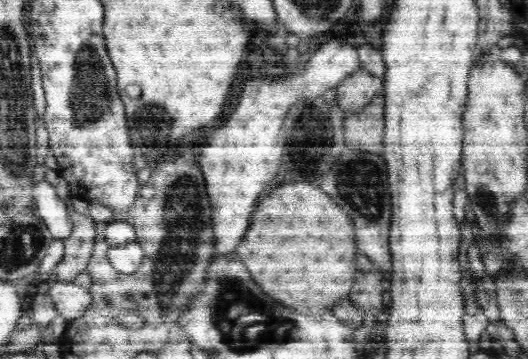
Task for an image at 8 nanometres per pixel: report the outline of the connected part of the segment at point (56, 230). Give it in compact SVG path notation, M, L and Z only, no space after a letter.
M40 181L38 185L33 185L31 195L35 214L47 224L54 238L68 237L72 229L73 209L62 201L50 181Z

